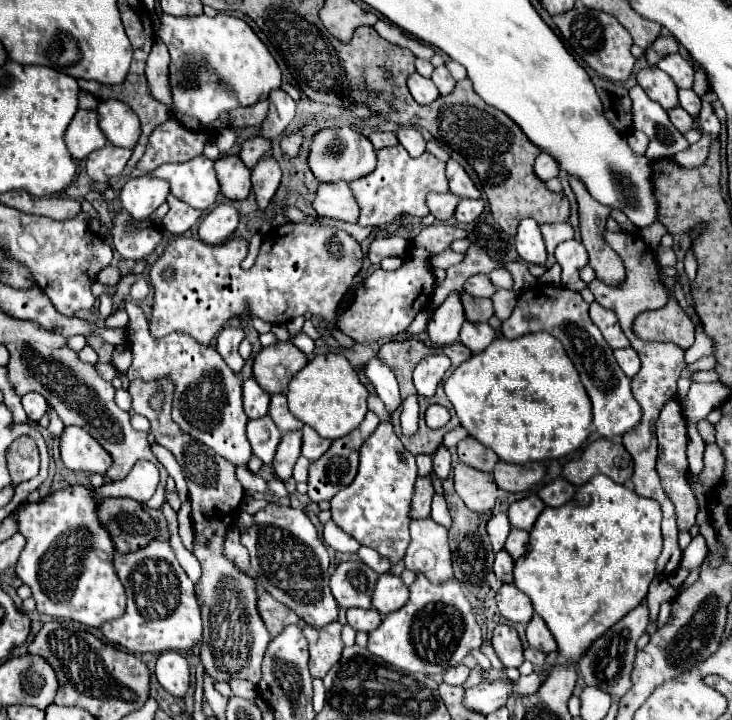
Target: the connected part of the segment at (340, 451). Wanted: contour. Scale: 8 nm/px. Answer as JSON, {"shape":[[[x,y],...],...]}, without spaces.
{"shape":[[[368,412],[366,418],[364,418],[364,422],[362,422],[356,430],[352,430],[352,432],[350,432],[348,436],[344,436],[344,438],[334,440],[332,446],[328,448],[328,452],[310,464],[310,470],[308,470],[308,496],[310,496],[310,500],[314,500],[314,502],[330,500],[338,490],[346,488],[346,486],[356,478],[356,470],[358,470],[358,450],[360,450],[362,442],[376,430],[378,424],[380,424],[378,416],[376,416],[374,412]]]}

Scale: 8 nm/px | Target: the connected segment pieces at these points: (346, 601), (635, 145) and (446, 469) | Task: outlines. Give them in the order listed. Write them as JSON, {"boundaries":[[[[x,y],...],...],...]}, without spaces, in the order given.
{"boundaries":[[[[360,560],[342,562],[330,578],[330,588],[340,608],[370,608],[378,574]]],[[[630,132],[628,134],[628,146],[634,150],[634,154],[642,156],[646,152],[648,146],[648,138],[642,132]]],[[[440,446],[434,454],[434,472],[440,480],[446,480],[450,474],[450,452],[444,446]]]]}

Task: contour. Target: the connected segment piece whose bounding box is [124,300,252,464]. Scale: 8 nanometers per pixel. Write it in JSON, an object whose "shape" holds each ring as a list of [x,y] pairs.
{"shape":[[[128,300],[124,308],[130,316],[128,342],[134,354],[132,366],[126,372],[128,378],[156,380],[162,376],[170,376],[176,382],[172,402],[174,422],[186,434],[210,446],[232,464],[246,464],[252,456],[252,448],[246,438],[248,416],[242,408],[242,380],[232,370],[228,370],[226,362],[222,362],[214,346],[194,342],[194,338],[184,332],[172,332],[164,338],[154,338],[140,306]]]}

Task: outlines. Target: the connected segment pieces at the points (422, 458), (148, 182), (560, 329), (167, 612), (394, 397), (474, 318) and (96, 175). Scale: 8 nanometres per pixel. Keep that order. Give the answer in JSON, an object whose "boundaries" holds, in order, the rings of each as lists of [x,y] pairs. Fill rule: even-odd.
{"boundaries":[[[[420,454],[416,456],[416,464],[419,476],[428,476],[433,468],[432,456]]],[[[144,174],[140,178],[132,178],[120,190],[122,208],[128,210],[136,220],[146,220],[154,210],[166,202],[170,194],[170,182],[164,178],[154,178]]],[[[536,284],[518,296],[518,304],[508,320],[502,322],[502,334],[506,338],[520,338],[532,332],[548,332],[562,342],[566,354],[580,372],[580,380],[592,400],[594,428],[602,436],[622,436],[640,422],[640,406],[632,396],[630,378],[618,368],[612,348],[602,338],[598,326],[588,316],[588,304],[580,292],[568,290],[564,286]]],[[[164,540],[150,542],[150,546],[134,554],[114,556],[114,568],[126,588],[128,608],[126,614],[102,626],[102,634],[126,648],[132,654],[166,652],[166,650],[192,650],[202,638],[200,608],[194,596],[194,584],[178,564],[172,548]]],[[[376,356],[366,364],[366,376],[374,384],[378,396],[384,402],[384,406],[388,408],[388,412],[396,410],[402,404],[400,394],[398,394],[398,380],[396,380],[392,368],[382,358]]],[[[464,292],[462,304],[464,304],[466,320],[470,322],[488,322],[488,318],[494,314],[494,304],[490,298],[476,298]]],[[[106,144],[104,148],[94,150],[86,158],[86,174],[94,182],[110,182],[114,176],[118,176],[124,170],[130,154],[132,154],[132,150]]]]}

